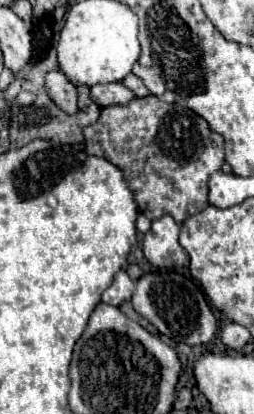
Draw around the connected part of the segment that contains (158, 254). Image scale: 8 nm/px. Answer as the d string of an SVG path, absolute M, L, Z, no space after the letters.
M162 215L152 221L148 233L144 233L142 251L154 267L186 267L188 253L178 243L180 225L170 217Z

